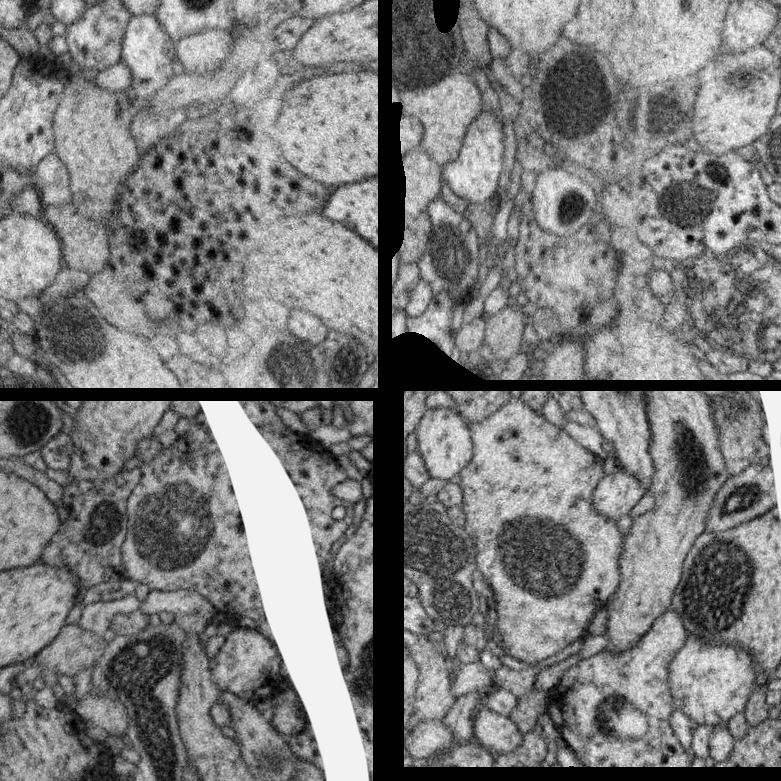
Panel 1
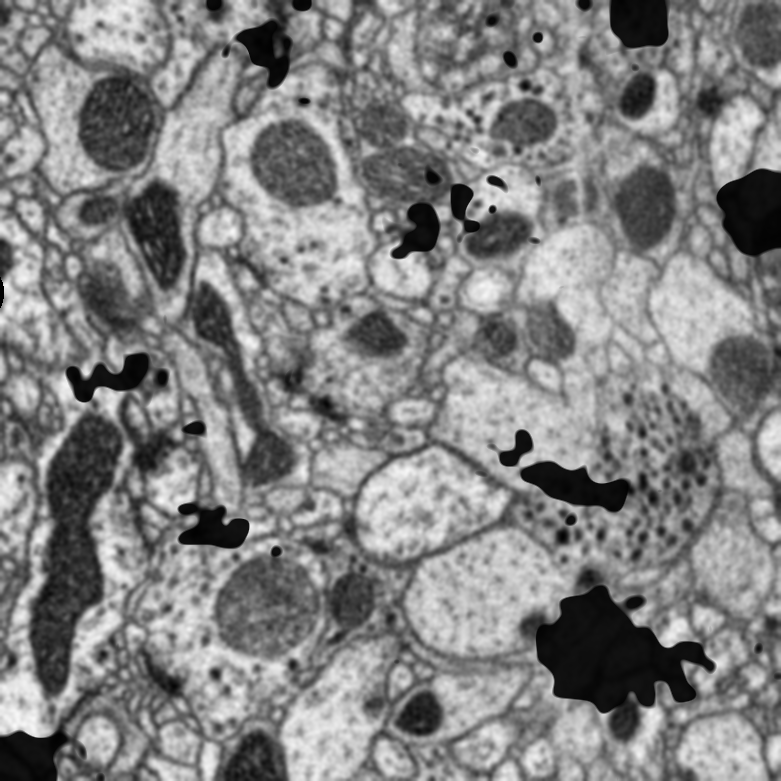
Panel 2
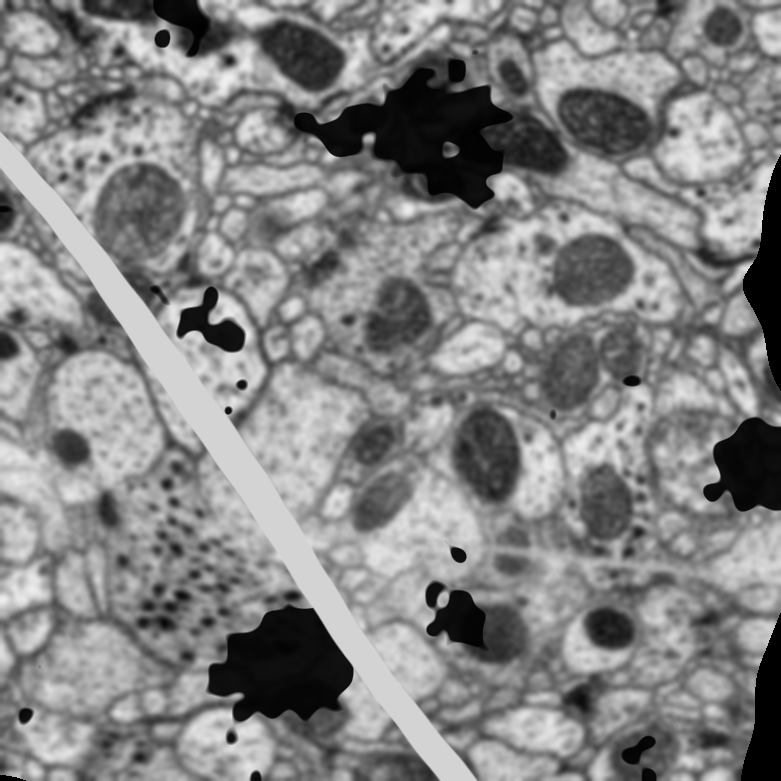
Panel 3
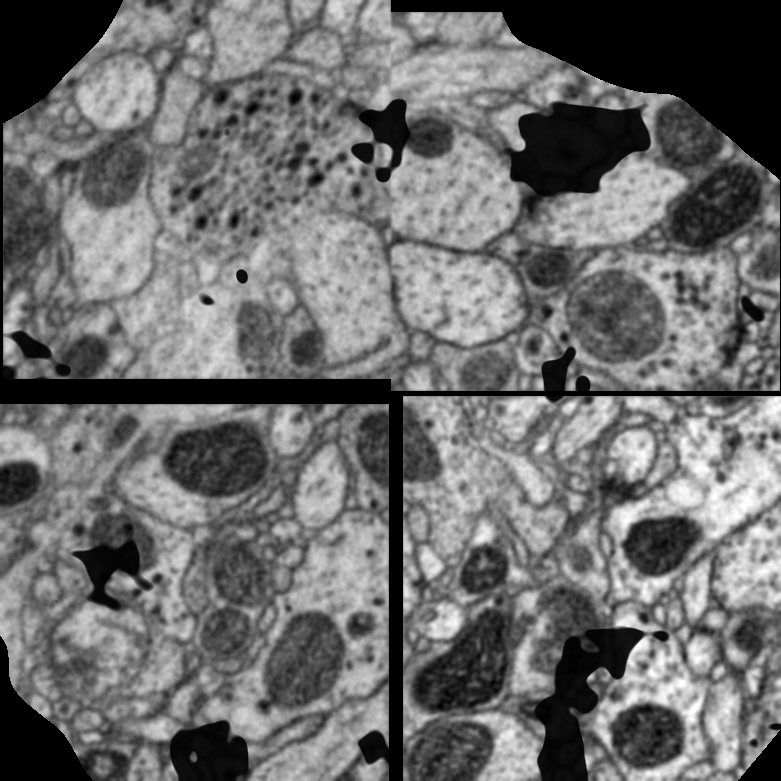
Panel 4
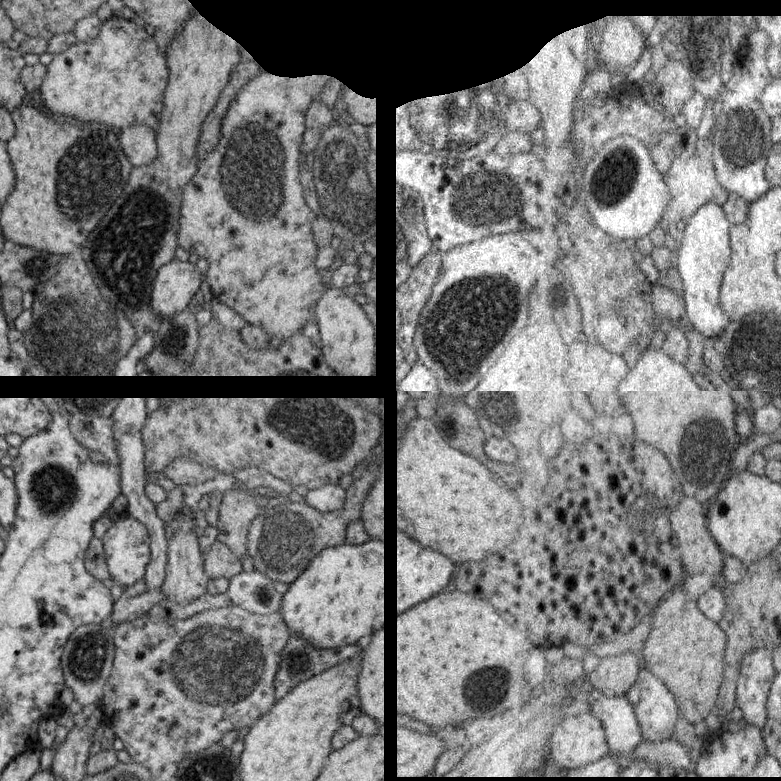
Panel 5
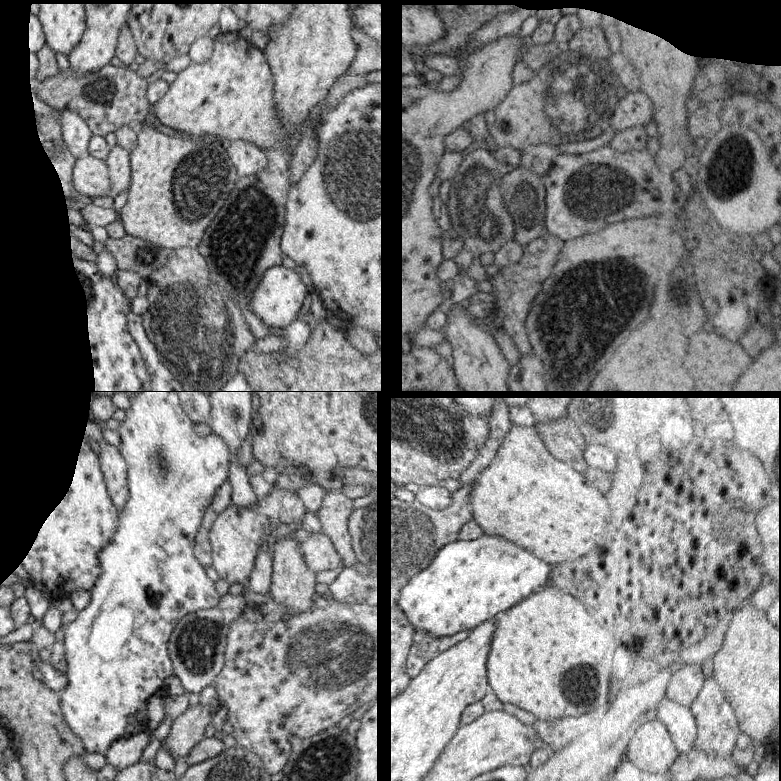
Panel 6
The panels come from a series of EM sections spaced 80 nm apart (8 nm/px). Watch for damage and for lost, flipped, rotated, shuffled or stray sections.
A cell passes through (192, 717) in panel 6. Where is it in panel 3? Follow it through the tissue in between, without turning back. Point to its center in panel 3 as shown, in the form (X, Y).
(44, 73)

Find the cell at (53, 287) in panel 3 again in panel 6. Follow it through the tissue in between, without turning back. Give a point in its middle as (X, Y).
(409, 735)

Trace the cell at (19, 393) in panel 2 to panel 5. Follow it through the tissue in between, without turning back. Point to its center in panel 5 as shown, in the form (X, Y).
(1, 489)

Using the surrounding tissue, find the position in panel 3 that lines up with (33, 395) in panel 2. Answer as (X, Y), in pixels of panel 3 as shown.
(359, 2)

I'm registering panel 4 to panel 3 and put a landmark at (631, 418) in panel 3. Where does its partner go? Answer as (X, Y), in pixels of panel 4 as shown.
(170, 609)

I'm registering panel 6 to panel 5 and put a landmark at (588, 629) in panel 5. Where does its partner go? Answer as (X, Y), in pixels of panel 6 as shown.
(664, 636)

